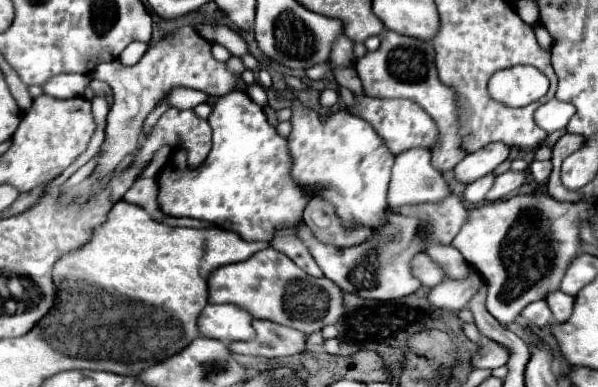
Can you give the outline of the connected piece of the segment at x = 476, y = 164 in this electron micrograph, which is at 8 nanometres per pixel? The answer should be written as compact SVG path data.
M488 144L474 154L466 154L462 162L456 164L454 176L458 182L470 184L486 174L490 174L498 164L502 164L510 154L506 144Z

